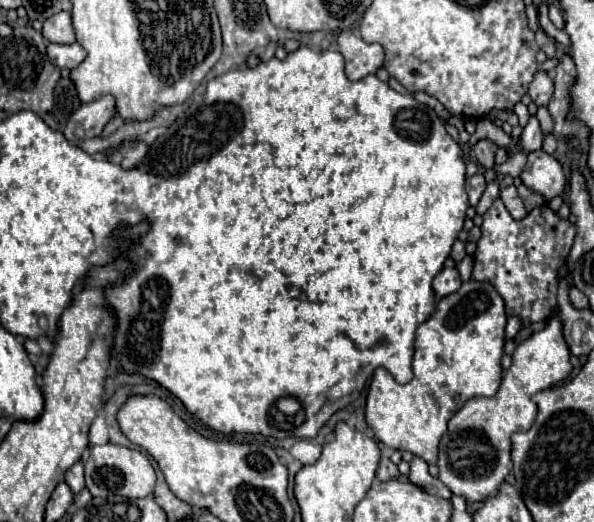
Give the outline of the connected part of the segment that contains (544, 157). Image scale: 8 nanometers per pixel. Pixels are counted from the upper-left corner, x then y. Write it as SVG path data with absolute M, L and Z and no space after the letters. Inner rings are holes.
M543 149L529 153L529 161L521 173L521 181L535 193L543 195L545 203L561 195L565 189L565 175L559 161L547 155Z

